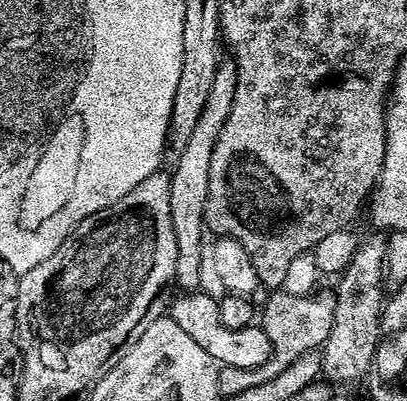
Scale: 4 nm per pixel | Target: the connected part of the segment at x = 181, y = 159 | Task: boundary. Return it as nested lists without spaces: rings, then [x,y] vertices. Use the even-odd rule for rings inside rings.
[[[233,59],[218,60],[215,80],[211,92],[207,95],[207,103],[199,115],[199,123],[195,123],[195,131],[191,131],[191,139],[187,139],[187,147],[175,159],[177,165],[171,169],[169,178],[169,194],[171,195],[171,227],[175,227],[175,243],[177,244],[177,276],[176,284],[185,291],[193,291],[200,283],[200,269],[203,262],[201,256],[201,232],[206,232],[205,204],[209,194],[209,172],[211,171],[211,151],[215,151],[215,143],[227,123],[227,115],[231,115],[231,107],[237,94],[237,62]]]

